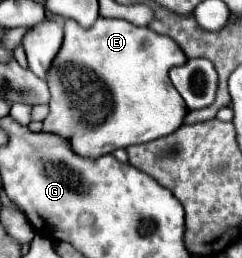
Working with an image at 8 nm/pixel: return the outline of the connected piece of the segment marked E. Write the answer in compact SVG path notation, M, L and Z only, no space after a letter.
M98 17L92 27L84 29L74 19L66 19L64 45L46 79L52 99L50 115L44 121L44 131L70 139L74 151L80 157L90 159L108 155L114 149L126 149L130 145L148 143L170 135L180 125L184 125L188 107L172 85L168 71L176 65L184 65L186 61L188 59L184 51L176 45L174 39L160 35L148 27L136 27L124 19Z

